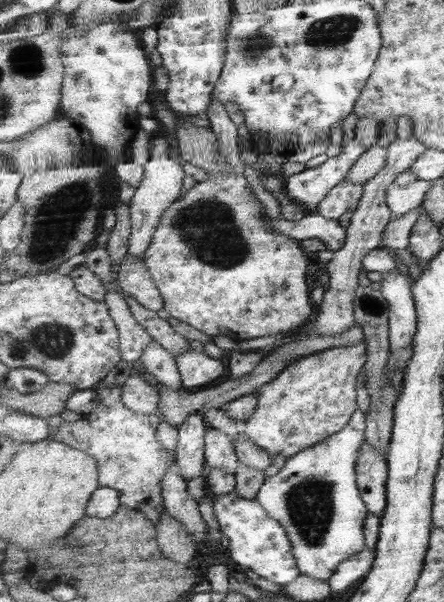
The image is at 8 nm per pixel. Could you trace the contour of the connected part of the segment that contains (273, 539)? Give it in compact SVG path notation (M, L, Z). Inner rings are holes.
M235 490L223 498L213 499L213 503L213 512L219 522L221 532L230 541L228 549L230 557L242 569L250 568L259 576L285 586L295 582L302 575L285 527L273 518L256 499L241 498L239 492Z

